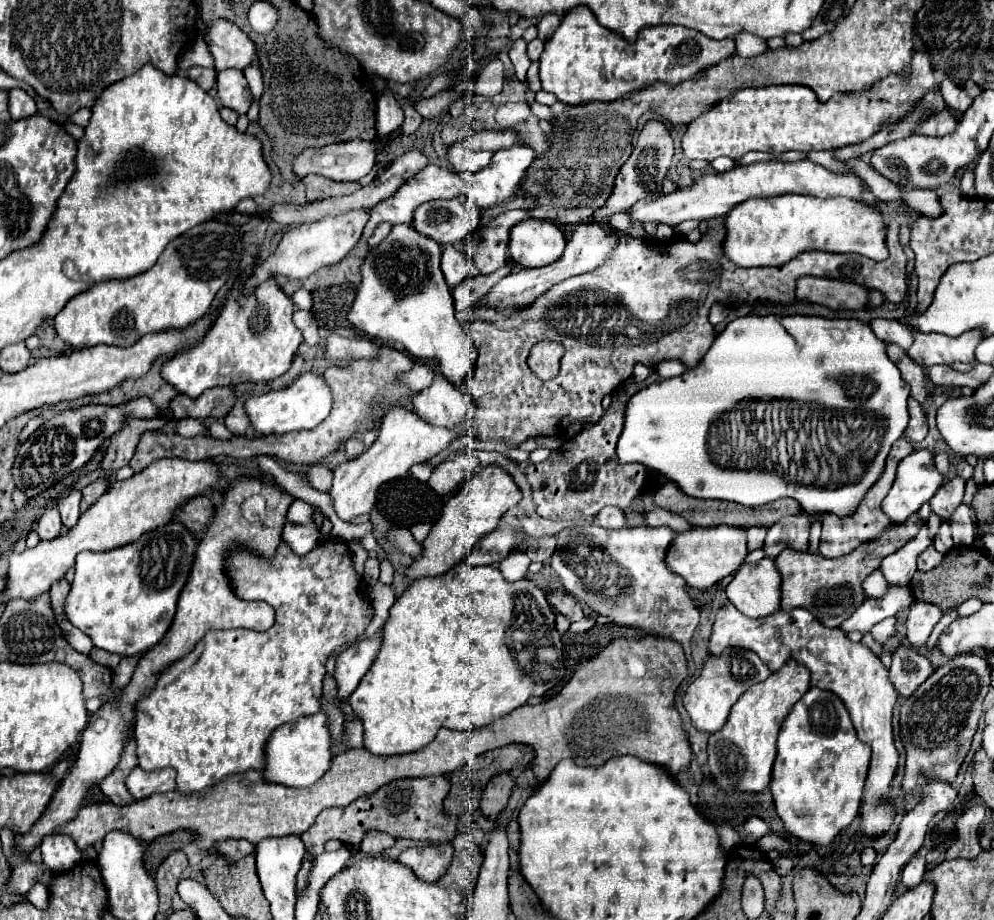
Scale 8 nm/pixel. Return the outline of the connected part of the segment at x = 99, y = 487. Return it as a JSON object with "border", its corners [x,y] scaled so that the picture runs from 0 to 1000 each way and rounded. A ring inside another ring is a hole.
{"border":[[[99,521],[99,523],[91,525],[89,529],[85,529],[82,532],[82,549],[80,549],[80,555],[87,555],[93,547],[97,547],[103,540],[103,536],[107,536],[107,532],[109,532],[109,525],[105,521]]]}

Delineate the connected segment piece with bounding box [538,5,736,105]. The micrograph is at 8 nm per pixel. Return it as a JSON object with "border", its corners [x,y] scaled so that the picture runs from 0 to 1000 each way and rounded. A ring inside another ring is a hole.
{"border":[[[581,5],[569,14],[563,29],[557,34],[553,45],[547,47],[547,58],[543,60],[543,88],[545,97],[559,103],[561,110],[571,114],[592,112],[592,110],[622,110],[630,105],[636,99],[644,99],[646,95],[652,95],[660,88],[666,88],[670,92],[682,92],[686,88],[692,88],[700,84],[704,77],[712,75],[714,71],[720,71],[722,66],[728,66],[730,62],[738,60],[738,42],[726,42],[718,45],[698,32],[690,32],[686,27],[660,27],[650,29],[644,34],[642,42],[638,47],[632,47],[628,40],[614,36],[614,32],[606,29],[598,14],[590,5]]]}

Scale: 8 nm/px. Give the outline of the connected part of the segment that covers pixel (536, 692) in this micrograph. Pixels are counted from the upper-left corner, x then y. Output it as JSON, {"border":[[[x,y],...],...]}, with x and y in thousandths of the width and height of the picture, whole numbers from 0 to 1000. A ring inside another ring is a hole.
{"border":[[[463,611],[456,618],[451,621],[447,627],[429,627],[429,629],[419,629],[408,642],[396,653],[392,660],[392,668],[388,679],[384,682],[384,701],[382,708],[370,727],[370,732],[364,736],[362,745],[358,751],[352,755],[350,764],[356,773],[356,777],[364,784],[366,788],[366,812],[376,818],[376,821],[404,821],[404,818],[414,818],[425,812],[429,812],[441,797],[441,792],[451,790],[451,792],[485,792],[499,784],[501,779],[507,779],[519,768],[525,768],[533,758],[543,758],[551,749],[557,747],[557,742],[565,740],[567,736],[567,721],[565,721],[565,695],[563,688],[559,686],[559,673],[557,666],[549,653],[549,647],[545,640],[537,636],[533,629],[523,629],[517,634],[511,634],[503,618],[495,614],[471,614]]]}

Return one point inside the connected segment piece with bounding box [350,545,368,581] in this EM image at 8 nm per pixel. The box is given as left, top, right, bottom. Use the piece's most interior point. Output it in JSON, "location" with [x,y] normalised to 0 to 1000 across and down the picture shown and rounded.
{"location":[361,603]}

